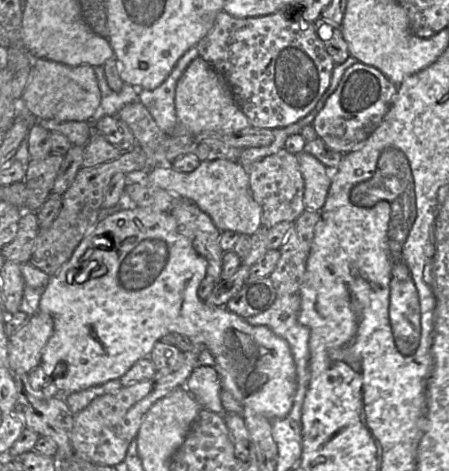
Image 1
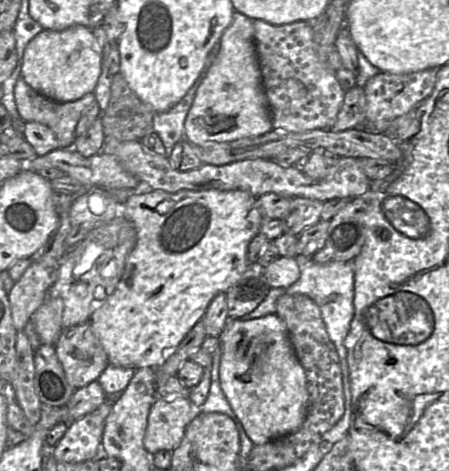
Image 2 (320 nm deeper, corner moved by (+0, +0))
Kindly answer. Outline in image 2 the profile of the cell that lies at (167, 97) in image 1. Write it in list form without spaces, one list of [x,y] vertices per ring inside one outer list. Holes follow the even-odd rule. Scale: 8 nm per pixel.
[[[204,66],[200,76],[186,95],[170,110],[155,112],[153,130],[158,134],[166,149],[166,156],[171,153],[176,143],[184,139],[184,123],[193,103],[195,94],[208,69]]]

